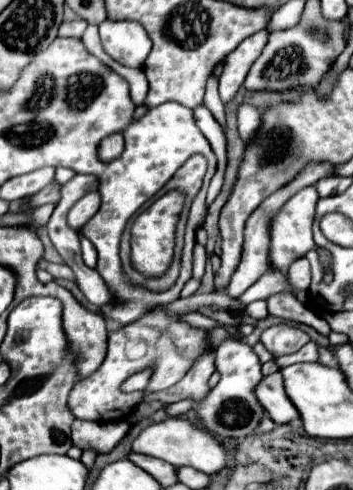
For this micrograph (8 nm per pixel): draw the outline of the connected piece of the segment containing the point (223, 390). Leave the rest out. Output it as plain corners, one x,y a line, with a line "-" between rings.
231,337
223,339
223,343
217,347
216,370
221,373
221,381
207,393
205,399
197,405
197,419
203,429
213,433
219,439
241,439
255,431
259,425
259,419
265,415
261,403
255,399
255,385
261,381
261,361
253,347
247,343
235,341

